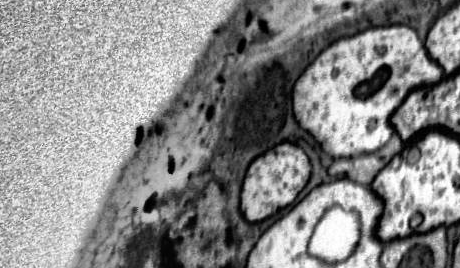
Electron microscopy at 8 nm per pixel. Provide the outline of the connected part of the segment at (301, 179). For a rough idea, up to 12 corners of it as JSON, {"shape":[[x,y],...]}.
{"shape":[[293,143],[247,169],[241,213],[263,221],[291,205],[311,175]]}

